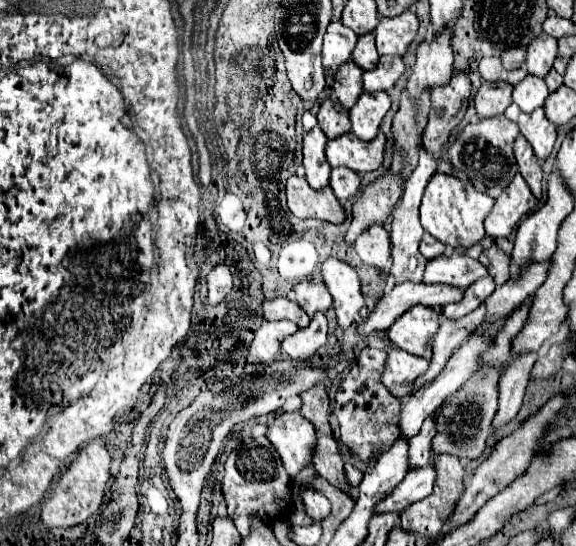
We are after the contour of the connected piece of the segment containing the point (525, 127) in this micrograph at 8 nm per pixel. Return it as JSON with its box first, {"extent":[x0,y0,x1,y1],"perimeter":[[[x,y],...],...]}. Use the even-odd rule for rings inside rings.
{"extent":[505,103,557,161],"perimeter":[[[511,103],[505,109],[505,117],[519,125],[521,135],[531,143],[539,161],[543,161],[551,155],[553,143],[555,143],[555,137],[557,137],[557,127],[545,117],[543,109],[537,109],[537,111],[527,115],[515,103]]]}

